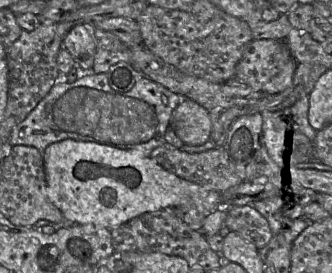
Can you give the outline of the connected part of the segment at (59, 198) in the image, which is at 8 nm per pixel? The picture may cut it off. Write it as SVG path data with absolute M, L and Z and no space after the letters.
M65 139L50 144L42 153L48 199L62 212L64 220L85 228L106 228L112 231L133 218L166 207L194 207L203 214L223 208L221 192L205 189L178 177L160 166L149 155L138 150L118 149L95 142Z

